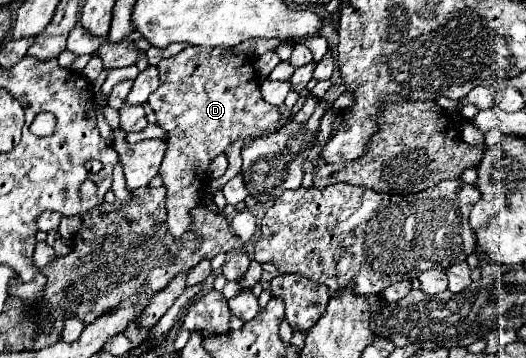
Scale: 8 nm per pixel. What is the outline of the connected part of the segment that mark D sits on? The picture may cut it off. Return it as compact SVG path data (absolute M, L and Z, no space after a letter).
M185 46L177 56L161 60L157 64L161 72L161 86L149 96L149 106L155 110L157 124L169 132L167 152L159 174L163 176L163 186L167 188L167 226L175 238L179 238L191 224L189 210L201 200L199 190L207 186L207 168L213 158L223 154L231 142L243 138L247 144L253 140L253 134L275 128L279 124L279 108L263 100L253 62L255 56L233 54L233 48L211 50L201 46Z

